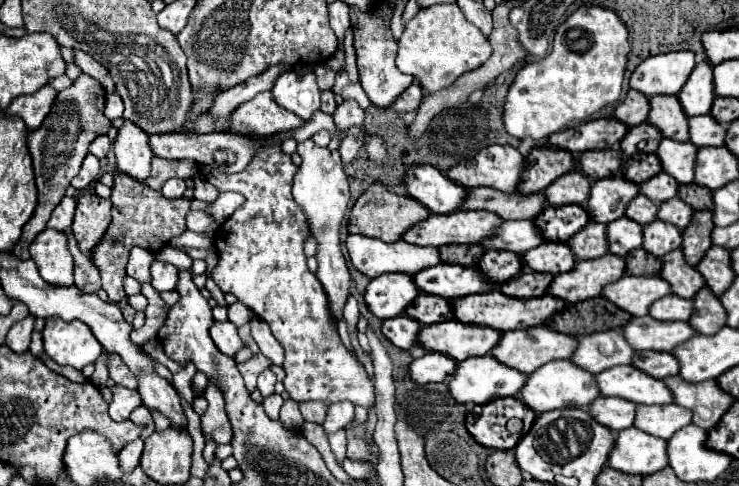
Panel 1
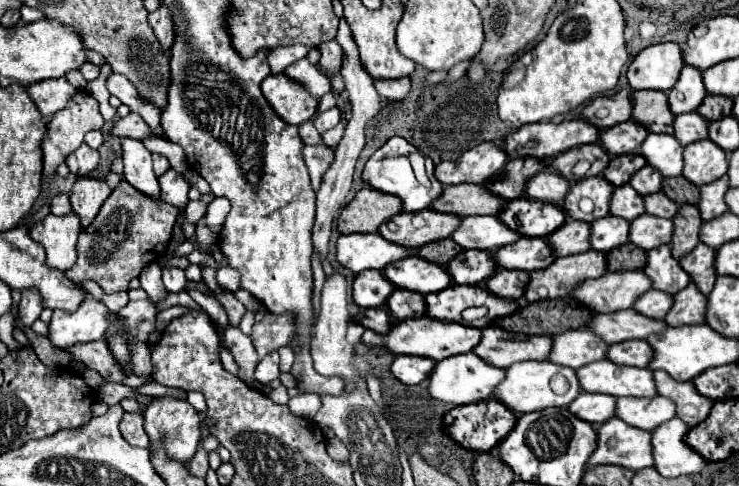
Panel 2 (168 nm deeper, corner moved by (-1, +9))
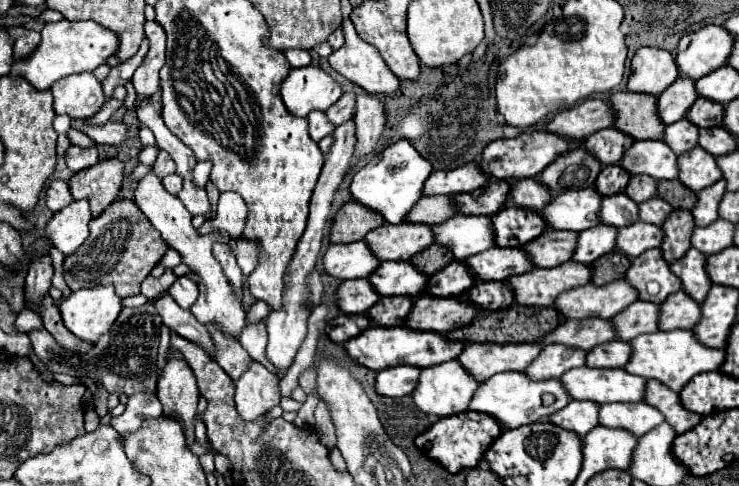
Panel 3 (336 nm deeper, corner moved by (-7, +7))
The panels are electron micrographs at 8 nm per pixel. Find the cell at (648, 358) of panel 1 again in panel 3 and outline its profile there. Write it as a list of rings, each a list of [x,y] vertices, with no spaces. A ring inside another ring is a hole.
[[[622,341],[602,343],[586,353],[586,367],[624,367],[630,359],[630,345]]]

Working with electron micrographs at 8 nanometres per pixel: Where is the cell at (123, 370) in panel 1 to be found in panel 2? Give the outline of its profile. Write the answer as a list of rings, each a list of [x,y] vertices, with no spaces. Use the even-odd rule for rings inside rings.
[[[94,341],[90,345],[78,345],[68,349],[74,359],[80,359],[86,363],[86,367],[96,369],[106,381],[122,383],[126,379],[126,373],[122,367],[118,367],[118,361],[114,361],[114,355],[110,353],[110,347],[106,341]]]

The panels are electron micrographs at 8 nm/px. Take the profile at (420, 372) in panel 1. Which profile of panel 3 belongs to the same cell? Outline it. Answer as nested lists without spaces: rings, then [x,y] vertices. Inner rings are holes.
[[[390,367],[376,373],[376,391],[382,397],[404,397],[416,387],[418,367]]]

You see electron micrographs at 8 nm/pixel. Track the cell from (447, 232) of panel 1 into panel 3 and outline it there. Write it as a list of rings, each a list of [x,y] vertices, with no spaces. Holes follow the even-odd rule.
[[[404,221],[398,225],[386,223],[370,231],[364,241],[378,261],[408,261],[410,257],[432,245],[434,235],[430,225],[414,225]]]

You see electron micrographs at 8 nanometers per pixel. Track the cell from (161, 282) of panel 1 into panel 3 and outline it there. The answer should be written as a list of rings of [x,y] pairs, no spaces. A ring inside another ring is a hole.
[[[178,277],[174,281],[174,285],[168,289],[168,293],[174,297],[174,301],[182,307],[182,309],[190,309],[192,303],[198,297],[198,287],[192,279],[188,277]]]

